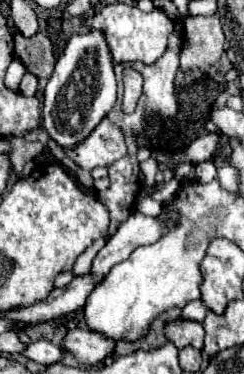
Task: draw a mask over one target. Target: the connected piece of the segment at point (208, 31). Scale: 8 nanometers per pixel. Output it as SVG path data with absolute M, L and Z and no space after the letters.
M189 16L185 18L185 46L181 50L181 72L203 72L219 62L225 52L225 36L219 16Z

